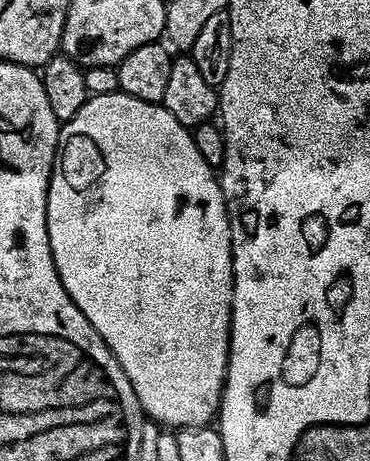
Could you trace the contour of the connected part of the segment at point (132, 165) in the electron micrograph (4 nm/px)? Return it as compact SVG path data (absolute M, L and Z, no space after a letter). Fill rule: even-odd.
M98 93L89 96L87 101L82 103L82 107L78 107L78 111L68 121L63 122L60 126L60 138L56 140L56 151L52 158L52 172L48 174L48 198L46 199L46 223L48 224L48 239L50 243L50 251L54 267L60 276L62 287L70 295L70 299L78 307L78 311L82 311L82 315L92 324L92 332L103 341L116 359L116 364L120 366L123 380L132 388L132 393L136 396L136 401L157 421L155 424L160 427L171 427L173 430L194 429L204 427L209 424L208 421L217 416L220 407L220 395L224 388L224 379L228 371L228 338L230 336L230 326L232 324L232 236L228 233L228 212L224 206L224 196L220 191L220 183L217 174L208 166L203 157L199 155L193 143L193 134L190 132L189 126L178 123L178 119L174 119L174 115L170 115L170 111L166 111L161 103L155 101L147 101L146 99L138 99L129 93Z

